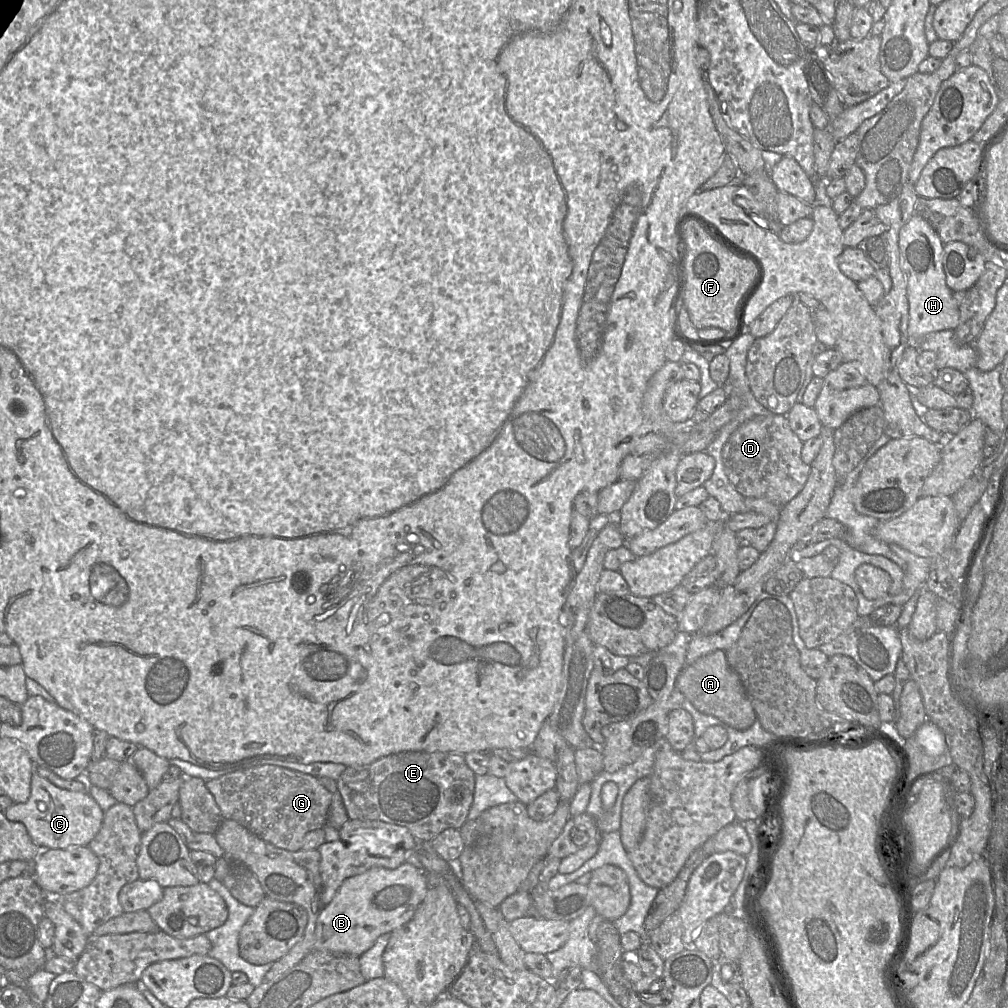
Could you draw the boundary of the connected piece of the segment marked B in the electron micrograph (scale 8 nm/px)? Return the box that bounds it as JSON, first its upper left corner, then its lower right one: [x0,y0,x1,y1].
[315,862,428,956]

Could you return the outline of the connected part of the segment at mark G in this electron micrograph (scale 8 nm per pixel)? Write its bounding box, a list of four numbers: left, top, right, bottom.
[205,765,333,851]

